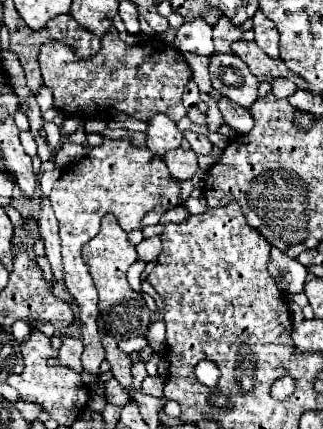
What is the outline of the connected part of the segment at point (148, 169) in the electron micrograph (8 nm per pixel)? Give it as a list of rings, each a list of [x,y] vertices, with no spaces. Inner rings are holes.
[[[120,138],[120,140],[104,140],[102,144],[94,146],[88,150],[88,154],[74,162],[72,166],[66,168],[68,174],[72,176],[62,176],[60,180],[54,182],[54,188],[50,192],[50,204],[56,212],[56,218],[58,218],[58,224],[60,224],[60,240],[62,240],[62,266],[66,270],[66,276],[64,276],[64,282],[66,282],[66,288],[68,292],[76,298],[76,302],[80,304],[80,320],[82,320],[82,342],[84,342],[84,352],[82,352],[82,366],[84,370],[88,370],[90,374],[98,376],[98,368],[104,360],[104,348],[100,344],[100,334],[98,334],[98,326],[96,326],[96,318],[98,318],[98,292],[92,284],[92,278],[90,278],[90,272],[80,256],[80,250],[82,246],[92,240],[96,234],[98,234],[98,226],[100,226],[100,220],[104,214],[114,214],[122,226],[122,230],[130,232],[130,230],[140,230],[142,228],[142,218],[152,212],[158,204],[164,206],[164,210],[170,210],[174,206],[180,204],[180,182],[174,180],[166,168],[166,164],[162,162],[160,156],[156,156],[154,152],[150,152],[146,146],[136,146],[132,144],[130,140],[126,138]]]

